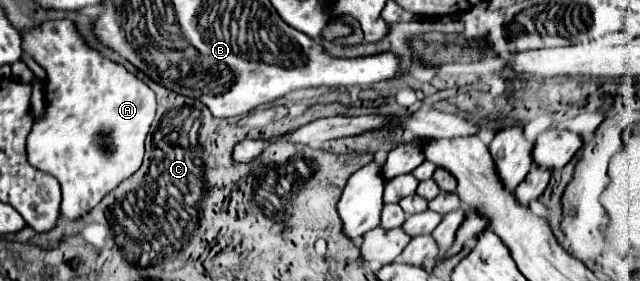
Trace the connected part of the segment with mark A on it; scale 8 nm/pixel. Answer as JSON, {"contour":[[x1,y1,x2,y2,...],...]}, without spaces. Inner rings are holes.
{"contour":[[69,19,43,21,37,27,21,31,21,49,33,57,47,73,45,77,45,113,33,123,27,137,27,159,39,171,55,177,61,185,61,211,69,219,77,219,93,209,103,195,115,189,123,179,131,177,143,161,145,137,155,117,155,93,135,73,91,49,77,25]]}

